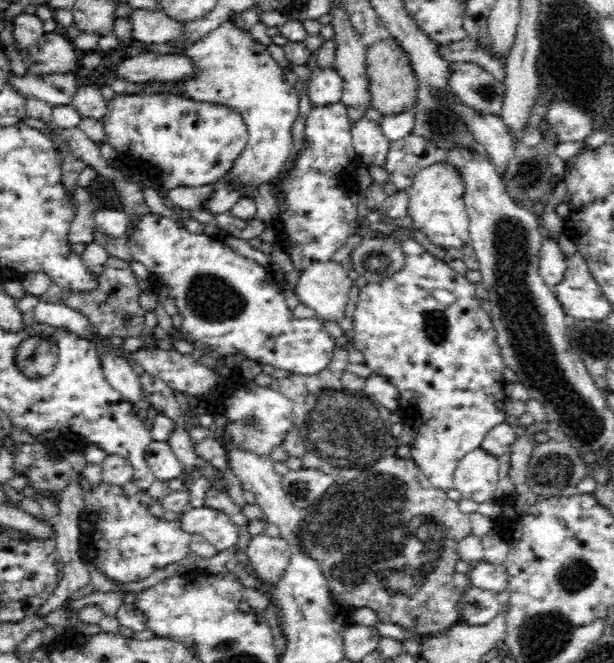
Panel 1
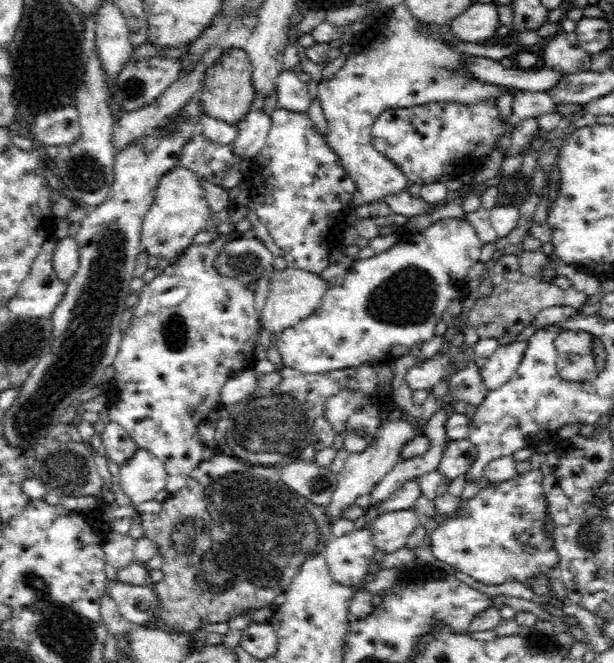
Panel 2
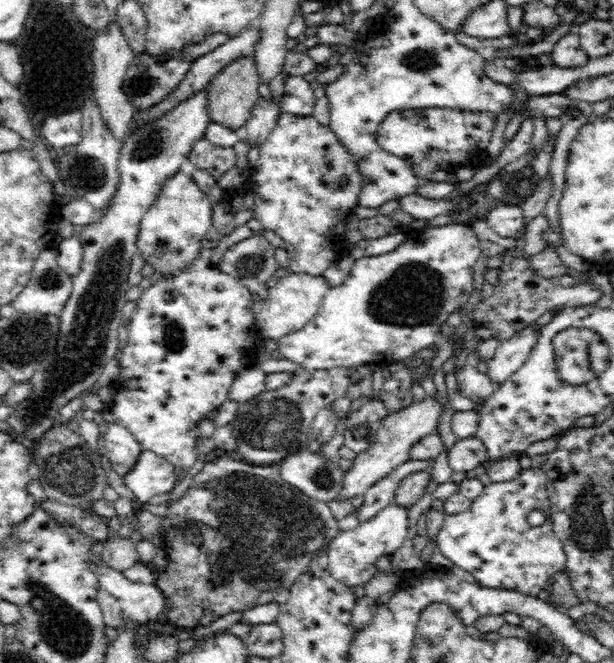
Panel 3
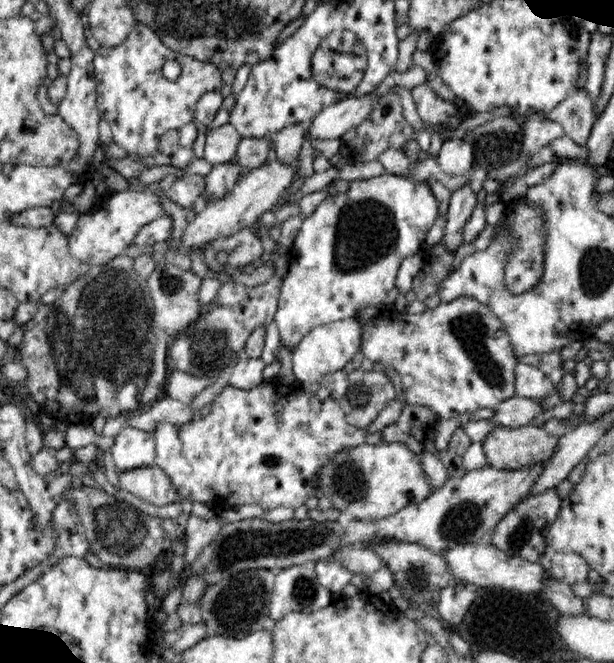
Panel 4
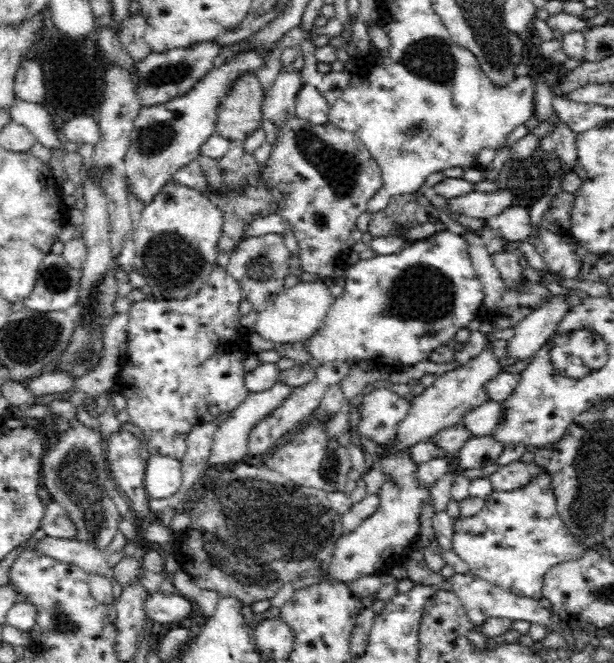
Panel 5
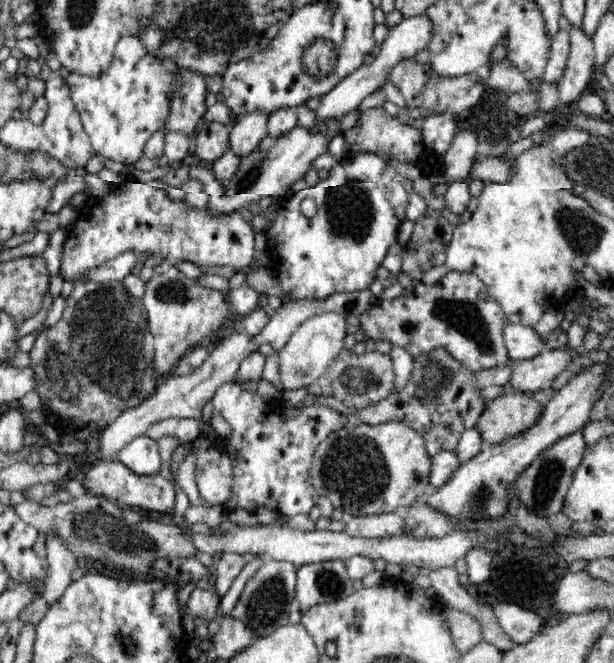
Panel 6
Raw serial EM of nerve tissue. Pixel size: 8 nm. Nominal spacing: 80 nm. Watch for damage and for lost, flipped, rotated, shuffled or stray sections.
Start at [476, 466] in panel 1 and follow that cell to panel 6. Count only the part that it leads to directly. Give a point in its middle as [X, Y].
[141, 456]

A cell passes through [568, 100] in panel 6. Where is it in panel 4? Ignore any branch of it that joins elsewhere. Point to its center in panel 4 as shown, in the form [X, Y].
[599, 49]

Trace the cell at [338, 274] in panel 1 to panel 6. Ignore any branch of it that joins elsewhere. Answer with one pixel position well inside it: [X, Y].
[314, 346]

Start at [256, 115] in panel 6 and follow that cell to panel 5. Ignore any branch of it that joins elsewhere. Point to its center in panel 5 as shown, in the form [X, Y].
[480, 421]

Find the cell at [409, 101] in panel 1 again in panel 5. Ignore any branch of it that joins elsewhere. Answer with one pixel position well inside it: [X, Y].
[240, 113]

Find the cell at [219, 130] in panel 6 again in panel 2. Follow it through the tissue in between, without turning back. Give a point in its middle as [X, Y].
[458, 457]

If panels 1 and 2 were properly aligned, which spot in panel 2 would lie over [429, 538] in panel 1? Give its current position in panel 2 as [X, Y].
[184, 538]

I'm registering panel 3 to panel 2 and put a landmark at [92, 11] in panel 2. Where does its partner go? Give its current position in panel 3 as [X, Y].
[92, 11]

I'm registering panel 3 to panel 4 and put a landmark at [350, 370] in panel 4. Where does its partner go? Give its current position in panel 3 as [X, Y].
[278, 280]

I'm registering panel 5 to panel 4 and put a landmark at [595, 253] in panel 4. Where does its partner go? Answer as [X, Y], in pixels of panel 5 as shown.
[443, 65]

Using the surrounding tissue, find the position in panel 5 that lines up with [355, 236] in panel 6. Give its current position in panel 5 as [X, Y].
[407, 284]

